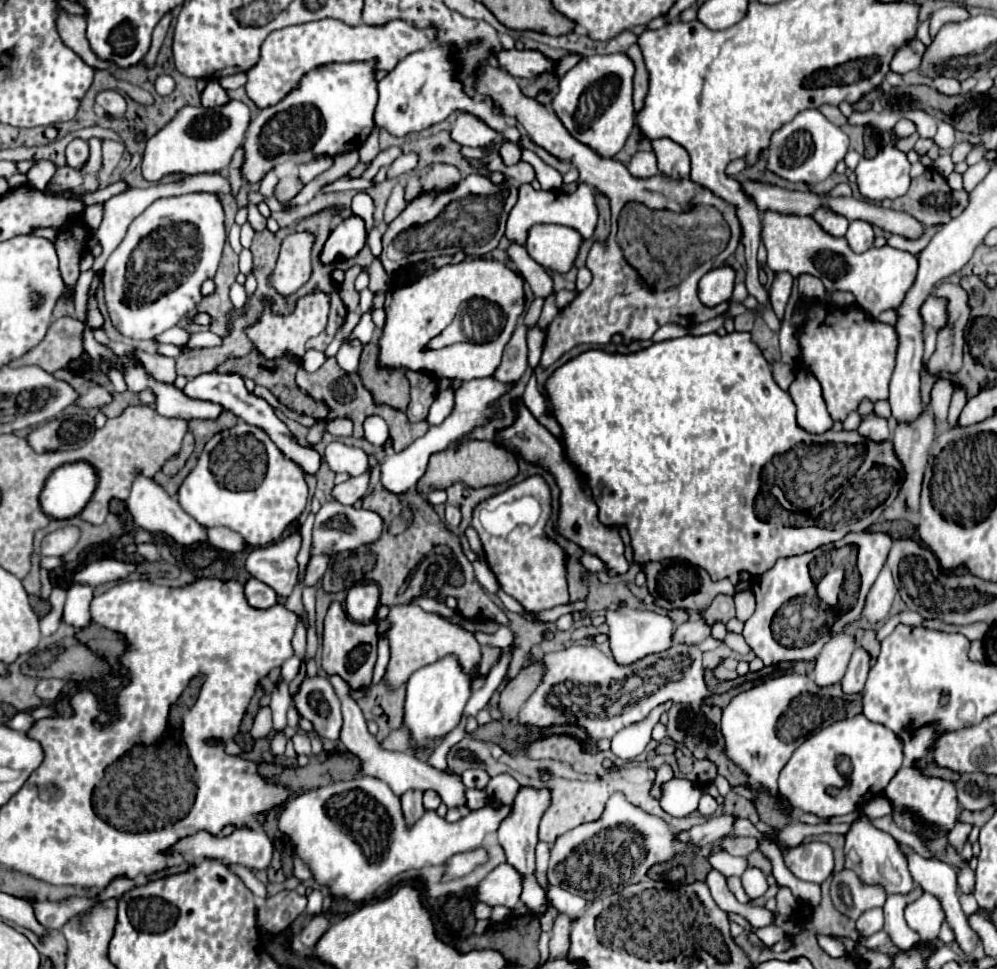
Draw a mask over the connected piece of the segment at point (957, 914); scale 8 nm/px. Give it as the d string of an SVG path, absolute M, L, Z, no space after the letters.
M905 848L903 852L907 854L909 870L913 874L915 884L919 884L925 892L941 898L947 922L955 932L955 940L959 942L959 946L965 952L973 952L979 936L969 928L965 914L961 910L957 882L955 882L955 870L951 866L945 866L943 862L927 860L909 848Z

